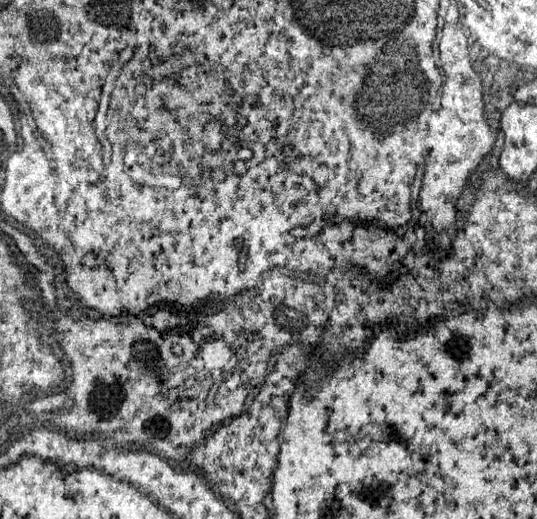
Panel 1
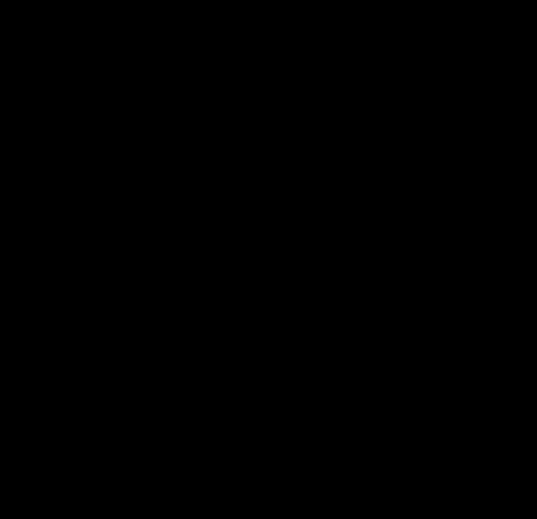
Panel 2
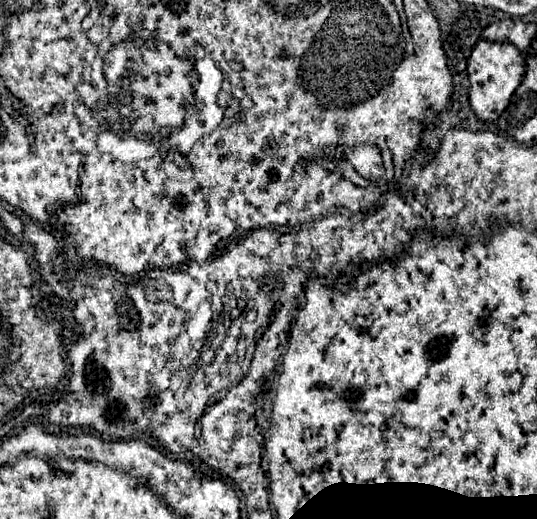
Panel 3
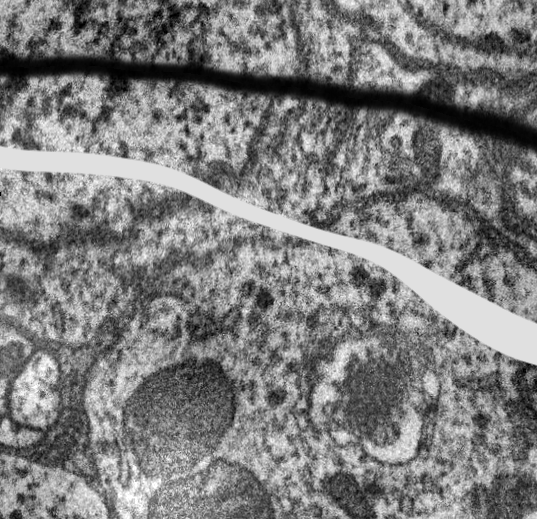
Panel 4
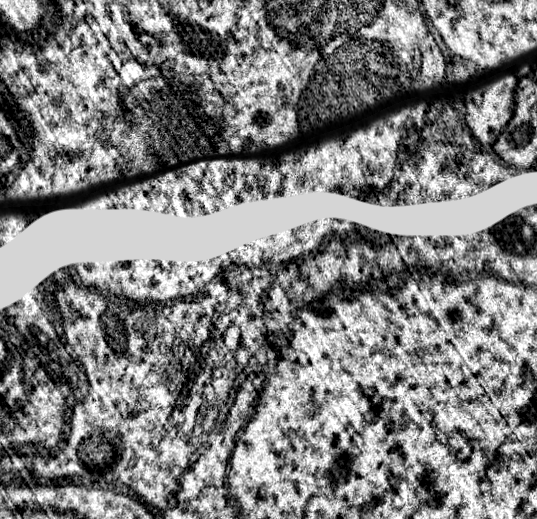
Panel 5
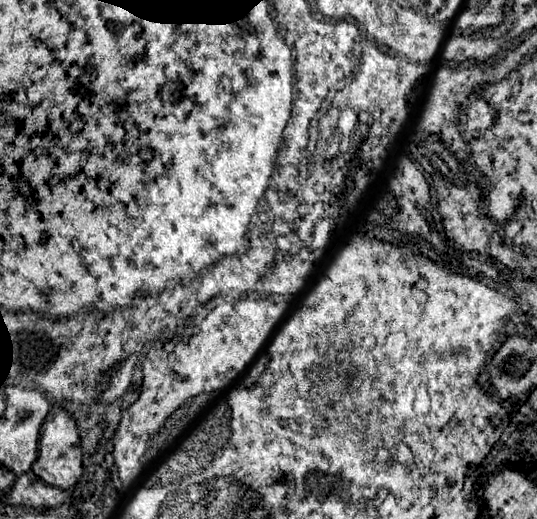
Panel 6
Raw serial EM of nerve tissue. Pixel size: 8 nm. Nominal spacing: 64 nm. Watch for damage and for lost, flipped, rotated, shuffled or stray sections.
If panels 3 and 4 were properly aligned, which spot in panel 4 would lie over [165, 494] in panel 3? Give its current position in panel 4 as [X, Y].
[392, 7]

